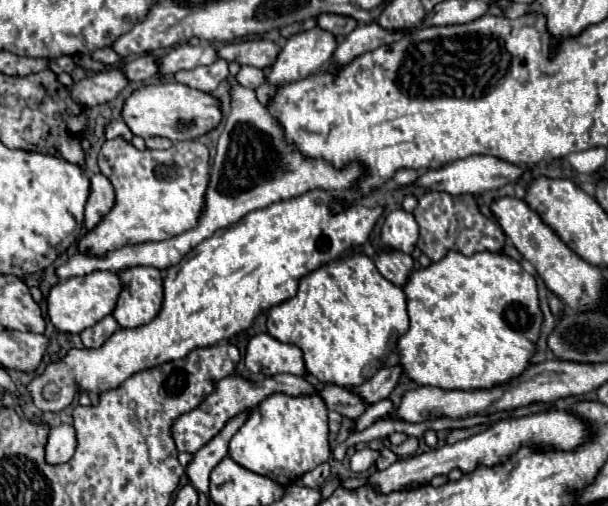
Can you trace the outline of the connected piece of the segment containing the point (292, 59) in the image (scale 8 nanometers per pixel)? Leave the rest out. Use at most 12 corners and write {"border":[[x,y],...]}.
{"border":[[318,26],[294,34],[268,82],[280,86],[318,72],[336,38]]}

